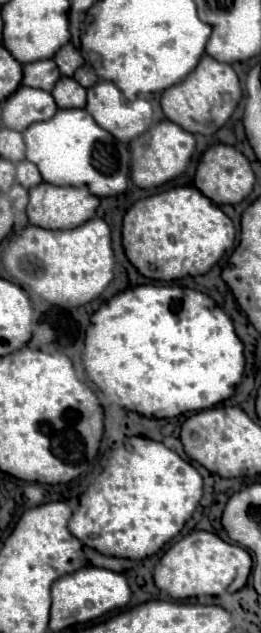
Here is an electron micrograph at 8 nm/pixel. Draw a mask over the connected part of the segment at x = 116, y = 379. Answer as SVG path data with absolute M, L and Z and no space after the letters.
M173 283L164 284L145 284L145 286L135 286L131 290L125 290L117 296L113 296L107 304L103 304L93 316L91 316L91 326L87 328L87 336L85 336L85 354L83 354L83 366L84 369L75 368L75 374L77 374L77 380L81 384L93 382L111 402L115 404L121 404L123 408L127 410L133 410L133 412L139 412L143 416L151 416L151 418L173 418L173 416L179 416L179 414L185 414L185 412L197 412L197 410L203 410L203 408L211 408L223 400L227 400L233 392L235 392L235 384L241 380L243 376L243 370L245 370L245 358L243 358L243 344L241 340L237 338L235 330L233 330L233 322L231 318L209 298L205 296L203 292L194 290L191 288L183 288Z

